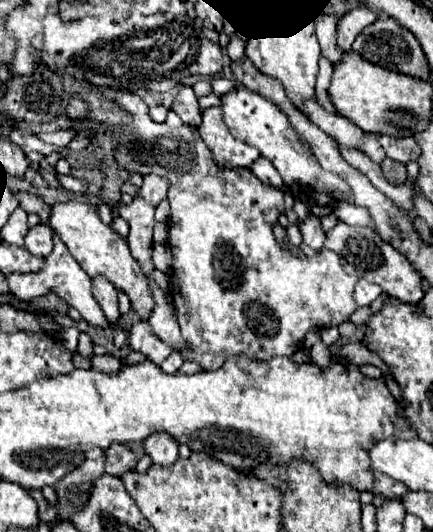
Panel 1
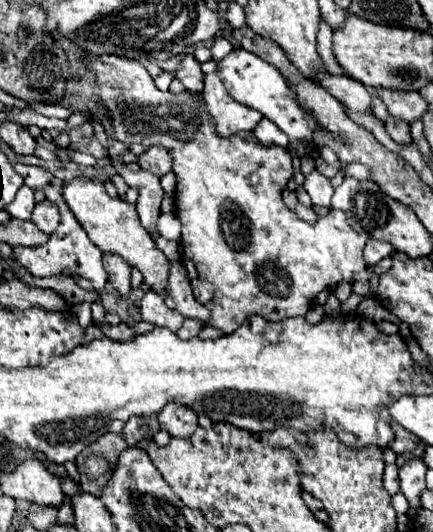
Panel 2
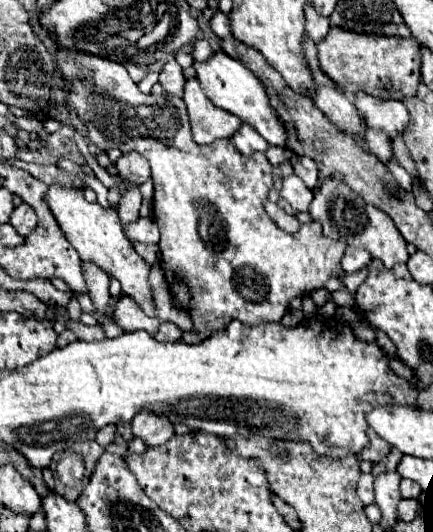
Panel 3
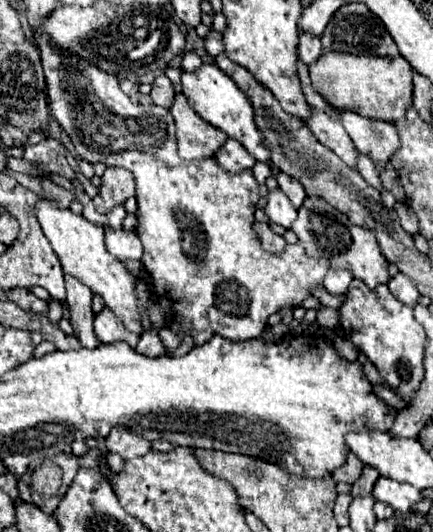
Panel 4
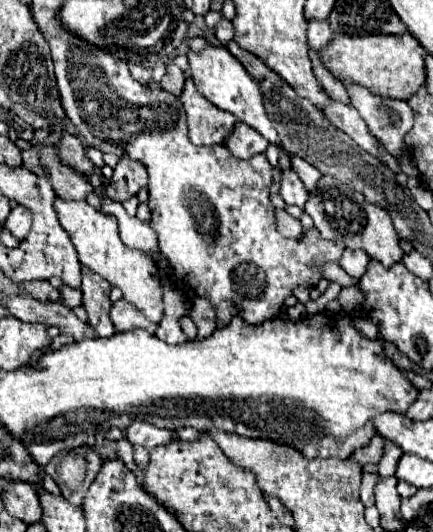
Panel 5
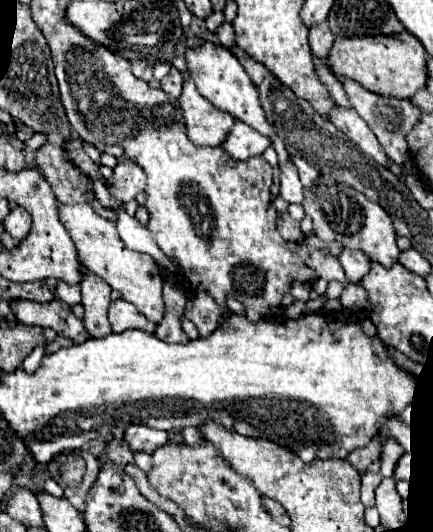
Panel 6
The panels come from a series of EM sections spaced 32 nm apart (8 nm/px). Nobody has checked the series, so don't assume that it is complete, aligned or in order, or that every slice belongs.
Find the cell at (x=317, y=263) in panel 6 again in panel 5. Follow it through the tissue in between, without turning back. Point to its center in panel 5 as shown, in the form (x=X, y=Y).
(x=333, y=272)

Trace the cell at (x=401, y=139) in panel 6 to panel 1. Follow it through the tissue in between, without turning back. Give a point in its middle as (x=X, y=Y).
(x=402, y=149)

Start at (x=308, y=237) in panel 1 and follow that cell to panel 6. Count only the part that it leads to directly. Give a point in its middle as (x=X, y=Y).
(x=292, y=190)

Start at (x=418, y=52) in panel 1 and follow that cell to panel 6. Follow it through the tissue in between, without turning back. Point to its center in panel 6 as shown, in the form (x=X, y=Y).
(x=360, y=11)

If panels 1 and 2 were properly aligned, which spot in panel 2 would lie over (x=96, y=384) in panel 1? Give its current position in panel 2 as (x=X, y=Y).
(x=112, y=355)

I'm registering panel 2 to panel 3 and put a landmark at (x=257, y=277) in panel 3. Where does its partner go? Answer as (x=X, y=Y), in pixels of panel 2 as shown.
(x=279, y=271)

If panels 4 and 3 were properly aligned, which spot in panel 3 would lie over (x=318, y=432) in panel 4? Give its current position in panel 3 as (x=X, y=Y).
(x=340, y=413)

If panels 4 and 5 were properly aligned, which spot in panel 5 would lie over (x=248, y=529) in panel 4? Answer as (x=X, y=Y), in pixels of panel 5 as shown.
(x=274, y=512)

